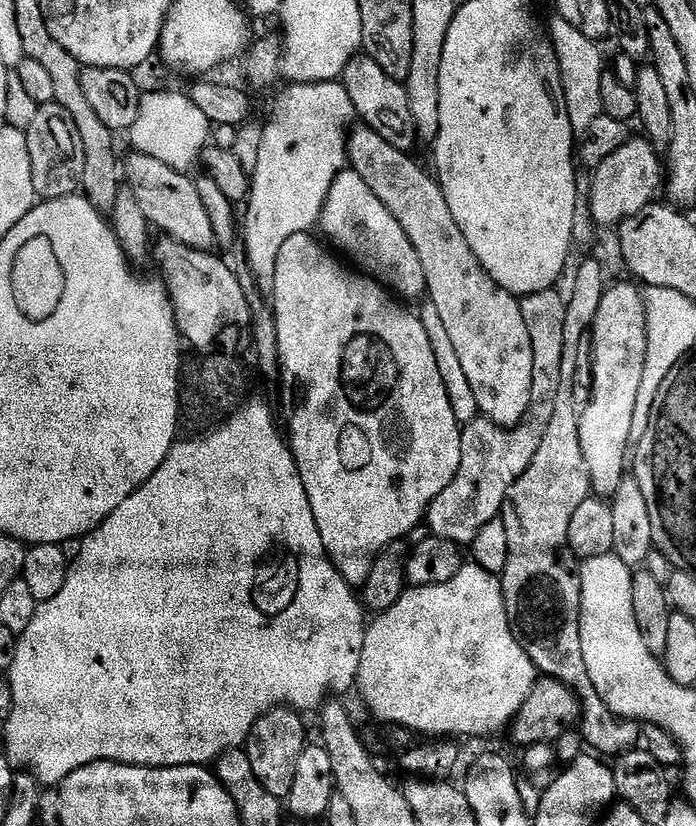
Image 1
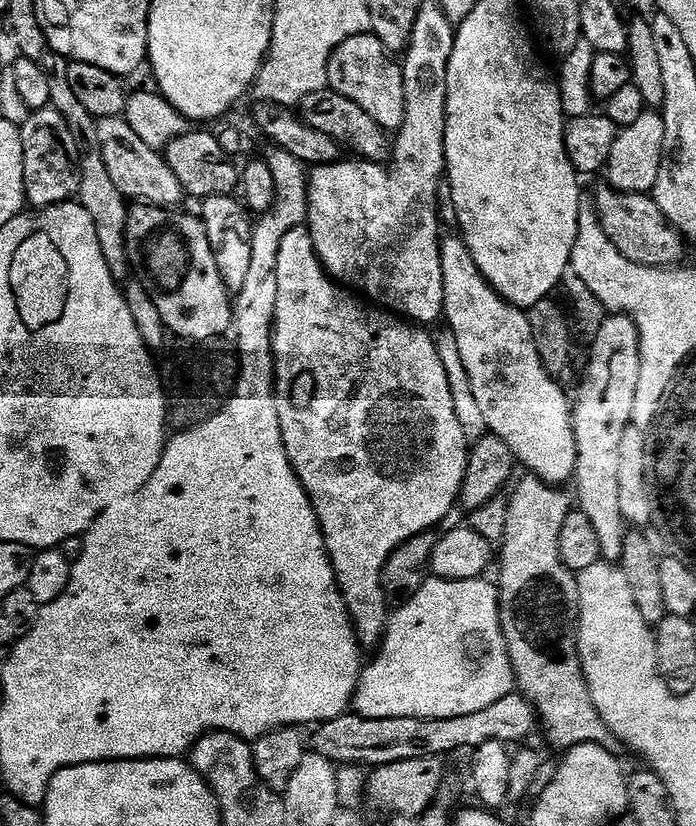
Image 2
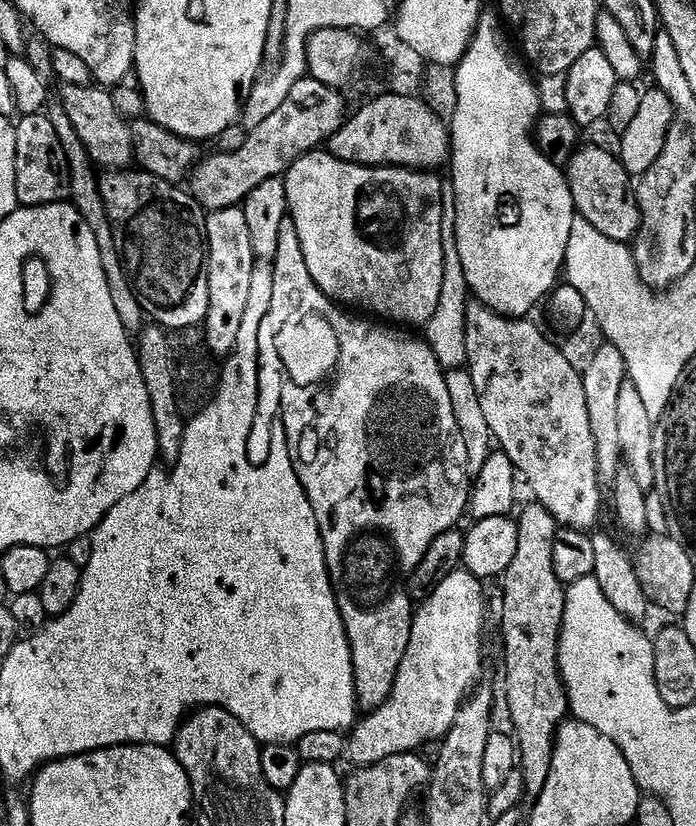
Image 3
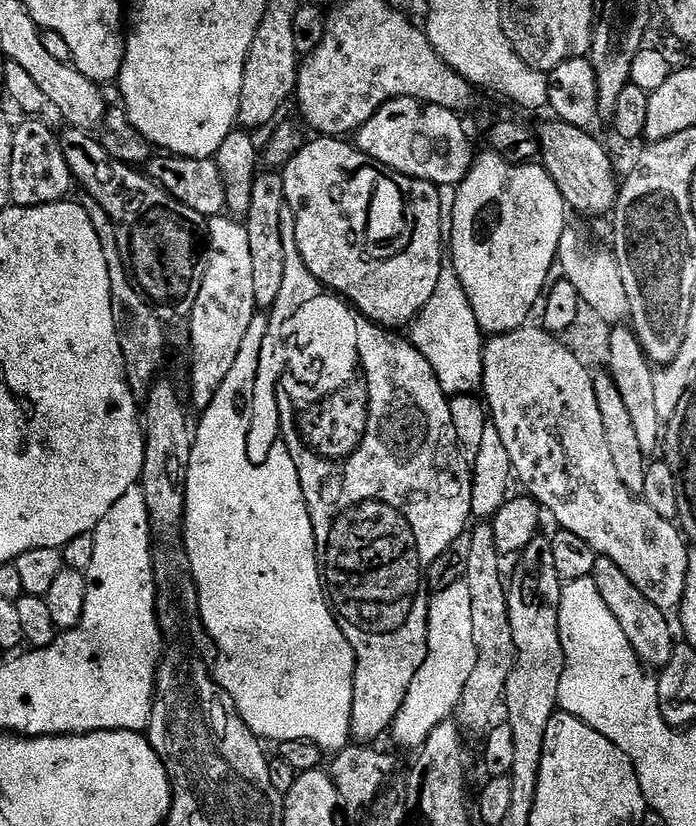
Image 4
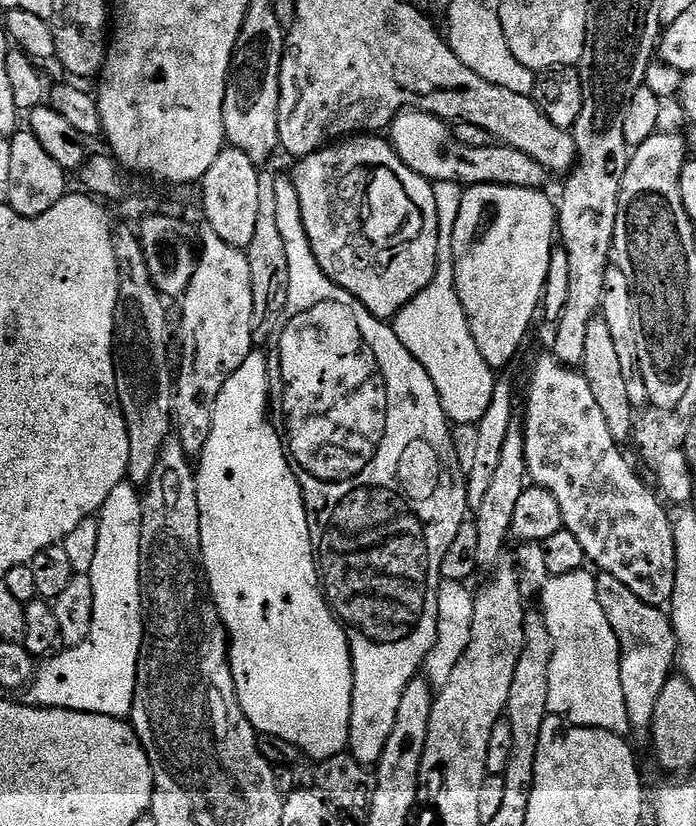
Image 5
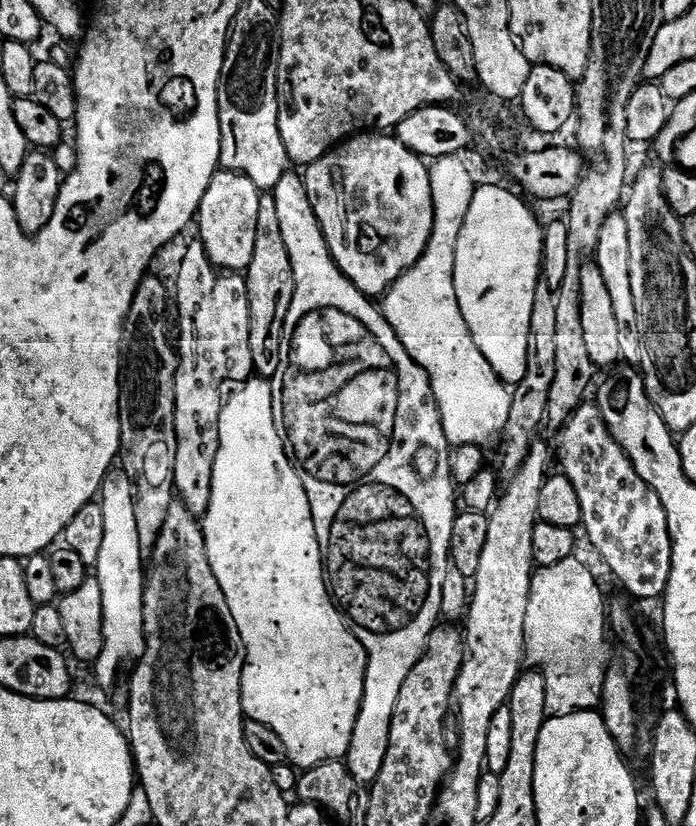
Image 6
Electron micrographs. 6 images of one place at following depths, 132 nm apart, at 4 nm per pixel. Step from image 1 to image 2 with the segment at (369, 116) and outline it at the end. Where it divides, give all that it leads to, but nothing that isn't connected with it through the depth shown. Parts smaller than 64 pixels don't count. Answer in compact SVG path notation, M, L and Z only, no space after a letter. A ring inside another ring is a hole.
M372 33L348 38L335 48L328 59L329 88L361 106L388 132L397 131L405 118L405 80L403 67L387 52Z

